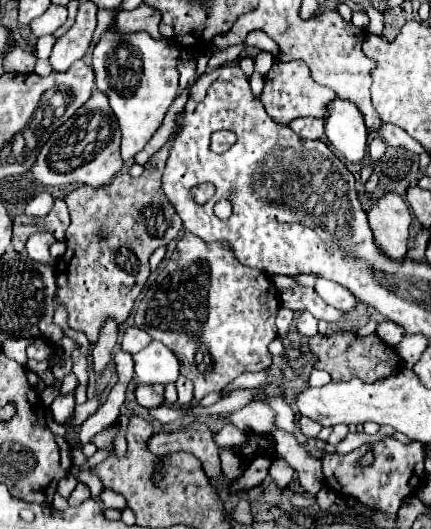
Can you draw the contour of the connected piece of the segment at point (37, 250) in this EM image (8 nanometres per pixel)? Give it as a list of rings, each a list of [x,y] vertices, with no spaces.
[[[40,231],[26,241],[26,253],[30,259],[34,259],[38,263],[46,263],[46,265],[54,267],[56,258],[52,257],[48,251],[52,243],[56,243],[54,235],[50,231]]]

